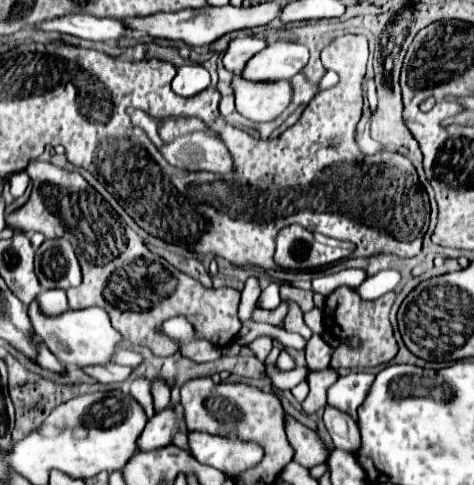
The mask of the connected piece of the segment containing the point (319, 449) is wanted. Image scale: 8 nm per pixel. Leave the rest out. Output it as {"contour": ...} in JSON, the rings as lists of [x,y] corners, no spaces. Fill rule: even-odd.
{"contour":[[[287,416],[287,438],[295,448],[295,462],[301,462],[305,468],[313,468],[317,464],[323,464],[329,458],[329,448],[317,434],[317,430],[311,430],[299,422],[295,422],[291,416]]]}

